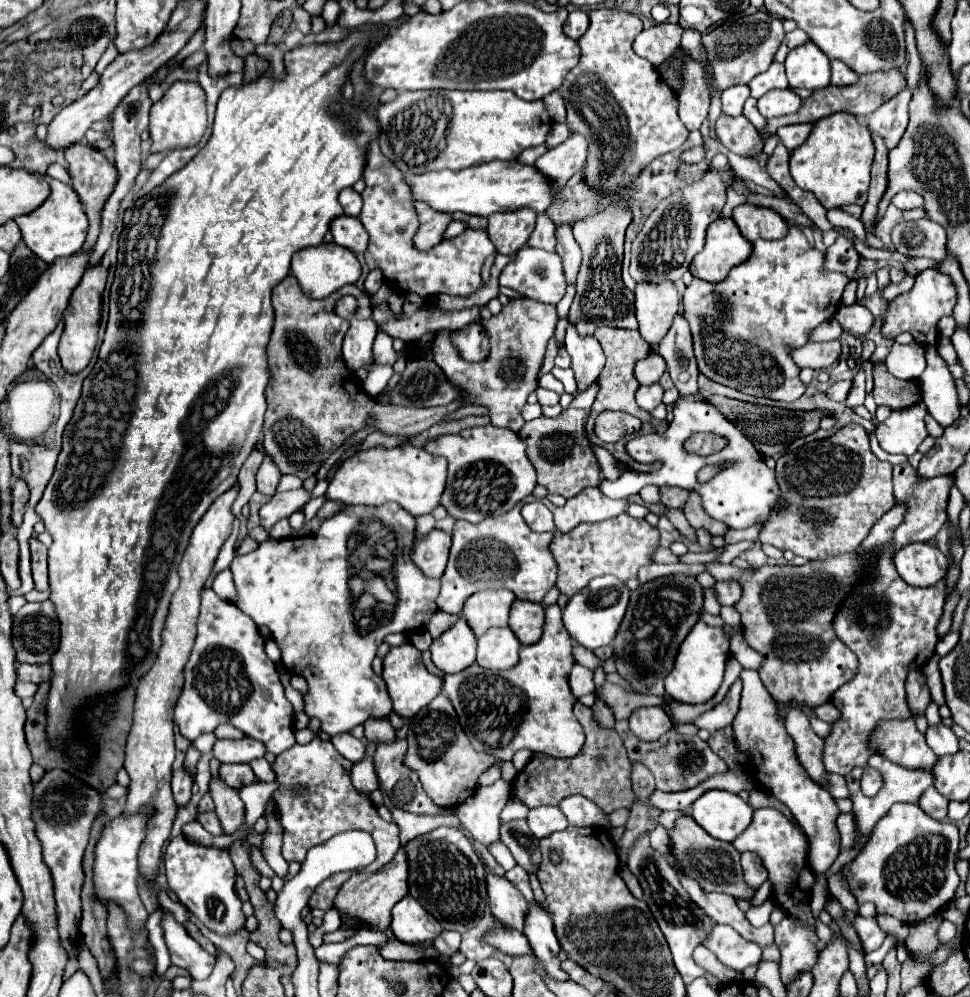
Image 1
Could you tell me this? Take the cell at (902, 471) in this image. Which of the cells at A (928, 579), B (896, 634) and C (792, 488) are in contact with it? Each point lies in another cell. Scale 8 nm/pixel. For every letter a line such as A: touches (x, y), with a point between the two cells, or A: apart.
A: touches (910, 544)
B: touches (904, 515)
C: touches (893, 485)

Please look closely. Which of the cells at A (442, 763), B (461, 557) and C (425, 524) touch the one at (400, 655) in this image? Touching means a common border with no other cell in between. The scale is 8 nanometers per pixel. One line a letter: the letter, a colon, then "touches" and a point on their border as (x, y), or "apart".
A: touches (425, 705)
B: apart
C: apart

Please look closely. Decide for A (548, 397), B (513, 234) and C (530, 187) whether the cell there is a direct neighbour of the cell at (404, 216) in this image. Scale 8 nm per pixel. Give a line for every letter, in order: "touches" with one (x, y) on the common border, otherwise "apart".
A: apart
B: touches (491, 241)
C: touches (408, 187)

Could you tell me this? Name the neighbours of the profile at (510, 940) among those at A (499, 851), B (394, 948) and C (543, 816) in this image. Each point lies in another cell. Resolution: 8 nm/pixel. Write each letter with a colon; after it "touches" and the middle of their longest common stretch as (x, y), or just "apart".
A: apart
B: apart
C: apart

